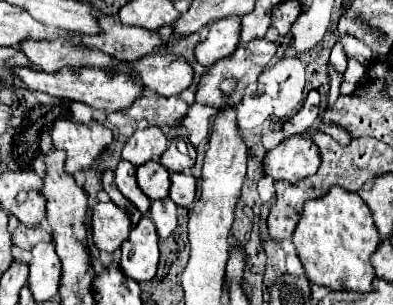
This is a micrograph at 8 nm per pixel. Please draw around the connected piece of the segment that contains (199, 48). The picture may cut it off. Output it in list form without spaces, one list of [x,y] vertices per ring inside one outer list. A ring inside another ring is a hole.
[[[224,17],[224,21],[214,21],[202,43],[196,45],[196,59],[210,67],[218,59],[230,57],[240,45],[240,17]]]

